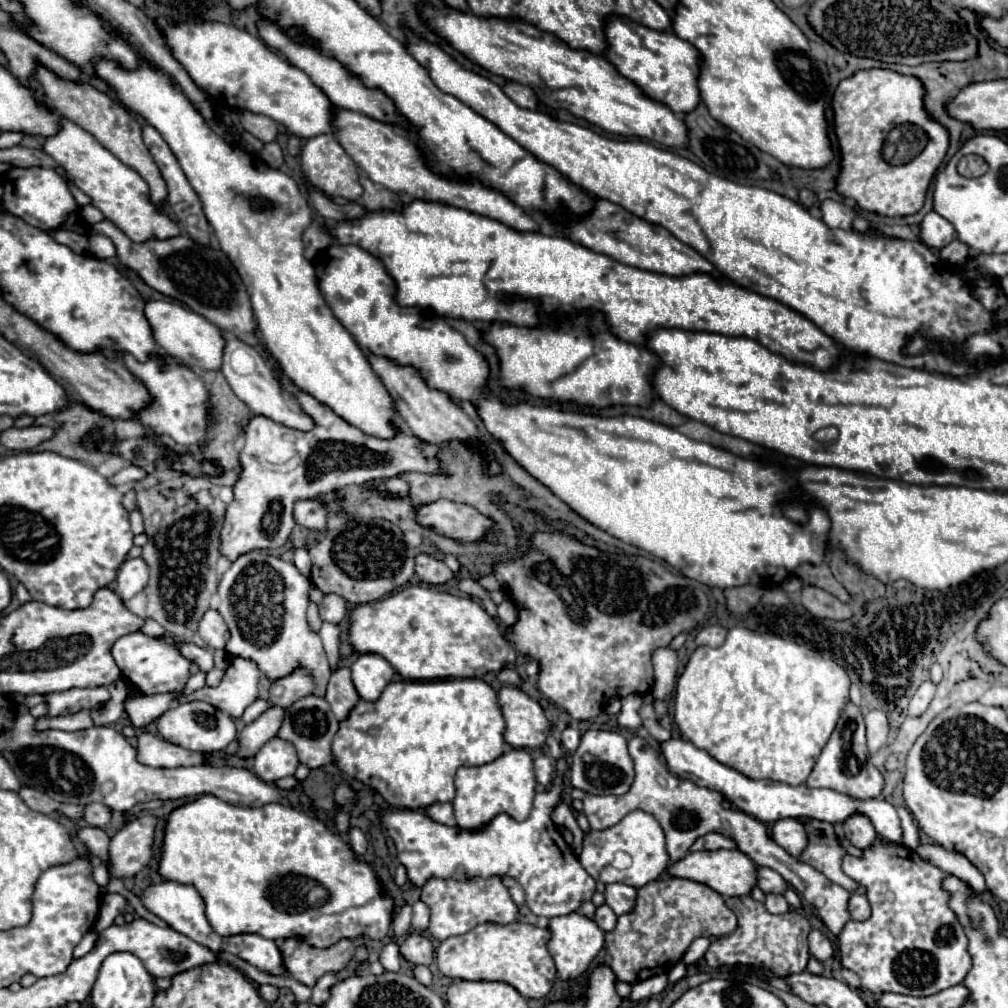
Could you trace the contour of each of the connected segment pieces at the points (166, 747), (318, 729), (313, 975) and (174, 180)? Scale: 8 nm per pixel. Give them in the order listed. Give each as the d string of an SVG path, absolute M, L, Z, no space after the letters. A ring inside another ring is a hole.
M141 733L135 749L137 759L149 767L189 767L203 763L203 755L177 747L153 733Z
M307 695L305 699L299 699L297 703L293 703L293 707L285 713L281 737L291 741L297 747L297 755L299 755L301 763L305 763L311 769L315 769L315 767L323 767L323 765L335 763L335 755L331 751L331 743L333 743L333 737L335 737L337 729L339 729L339 721L335 719L329 703L325 699L321 699L321 697Z
M285 939L279 951L289 975L313 987L325 973L339 973L347 967L355 955L355 945L349 939L341 939L341 943L329 949L315 949L301 939Z
M149 123L143 125L143 141L145 141L149 153L153 155L155 163L157 163L157 167L159 167L159 171L161 171L167 187L169 187L169 205L171 205L173 213L177 215L177 221L181 223L183 231L185 231L189 237L197 239L199 243L209 243L209 221L205 219L203 205L201 205L197 193L193 191L193 187L189 185L189 181L187 181L187 177L185 177L185 173L183 173L177 157L173 155L171 147L169 147L167 141L161 137L161 133L159 133L153 125L149 125Z

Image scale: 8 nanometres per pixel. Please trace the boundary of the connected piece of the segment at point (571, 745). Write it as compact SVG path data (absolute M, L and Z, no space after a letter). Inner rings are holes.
M567 727L561 735L561 745L567 753L575 753L575 749L579 747L579 741L581 741L581 733L573 727Z

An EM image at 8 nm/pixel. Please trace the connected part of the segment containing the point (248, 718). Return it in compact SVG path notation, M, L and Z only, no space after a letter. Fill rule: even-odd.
M257 699L255 703L251 703L251 705L245 709L245 713L243 713L243 721L245 721L245 723L253 723L265 709L267 709L267 701Z

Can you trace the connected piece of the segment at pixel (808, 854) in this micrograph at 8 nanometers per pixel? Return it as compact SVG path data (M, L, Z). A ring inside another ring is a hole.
M805 821L805 831L807 831L809 845L797 859L815 867L829 881L845 887L847 891L855 891L859 887L859 883L849 879L841 869L841 863L843 863L843 857L847 855L847 851L841 845L833 825L821 823L821 821Z

